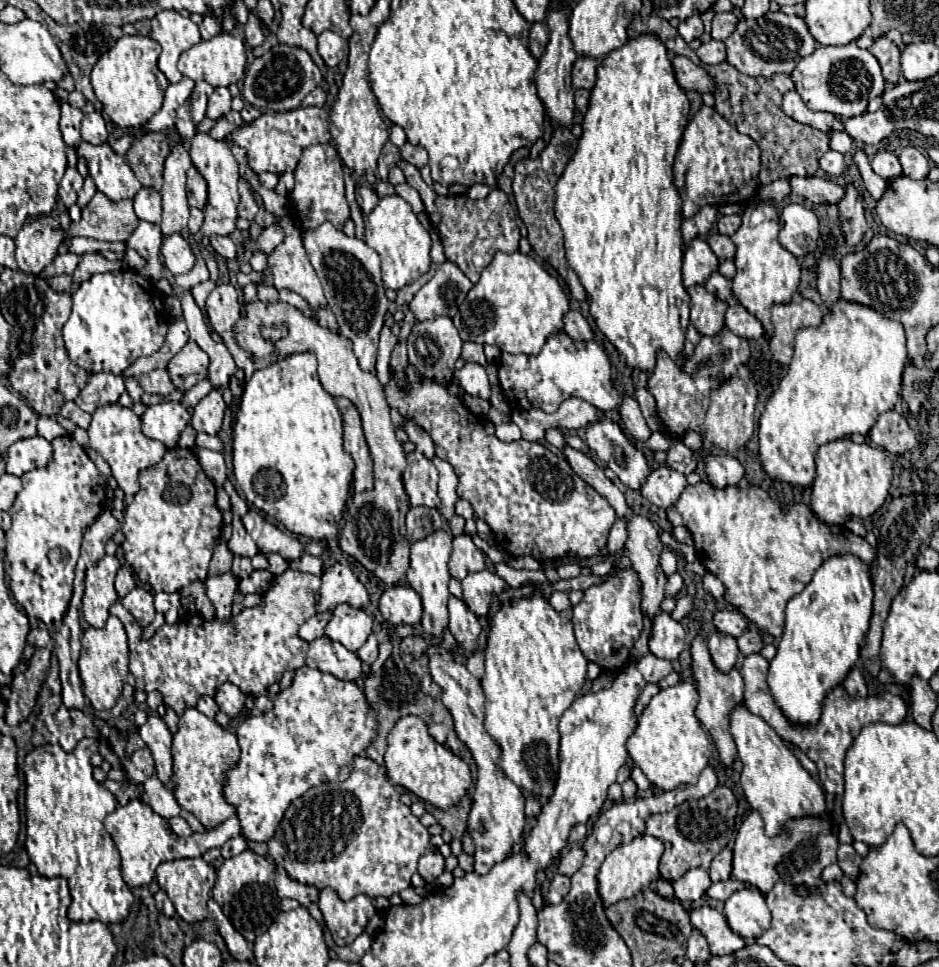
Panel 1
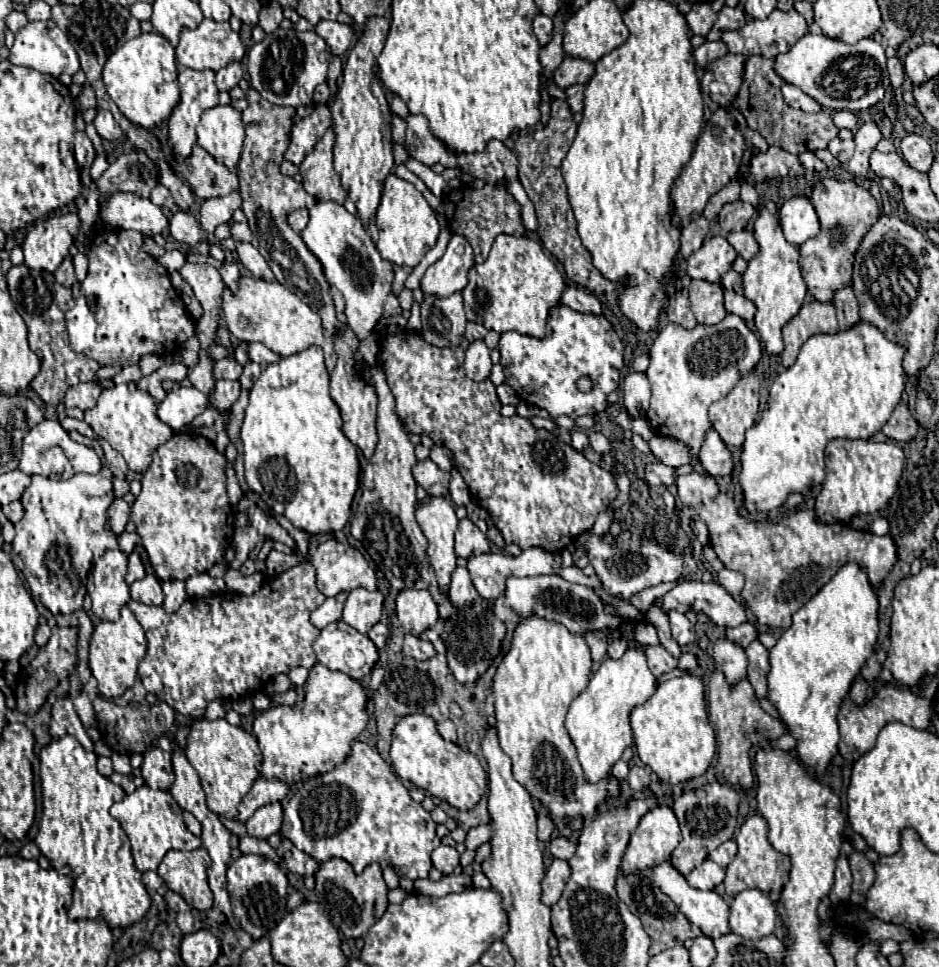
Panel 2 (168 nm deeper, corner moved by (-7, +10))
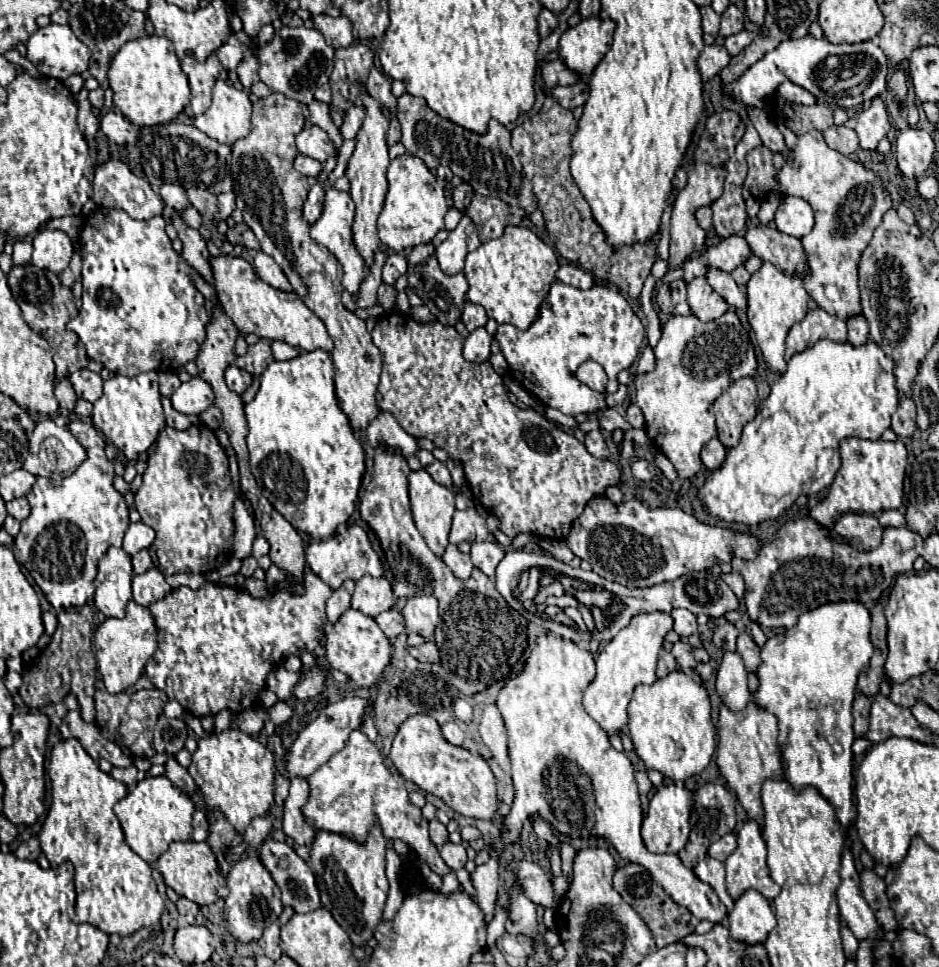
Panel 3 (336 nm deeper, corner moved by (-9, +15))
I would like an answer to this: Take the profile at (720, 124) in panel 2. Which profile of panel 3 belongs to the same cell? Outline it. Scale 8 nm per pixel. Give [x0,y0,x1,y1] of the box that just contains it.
[669,163,727,267]

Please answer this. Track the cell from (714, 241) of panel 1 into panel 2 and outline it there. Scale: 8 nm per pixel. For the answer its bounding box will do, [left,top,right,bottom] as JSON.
[727,228,759,260]

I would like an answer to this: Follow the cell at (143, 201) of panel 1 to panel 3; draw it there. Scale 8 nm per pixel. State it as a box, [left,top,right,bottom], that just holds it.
[161,183,189,211]

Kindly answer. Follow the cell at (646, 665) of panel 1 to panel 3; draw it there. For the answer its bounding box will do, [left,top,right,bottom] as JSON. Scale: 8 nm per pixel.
[657,649,677,677]

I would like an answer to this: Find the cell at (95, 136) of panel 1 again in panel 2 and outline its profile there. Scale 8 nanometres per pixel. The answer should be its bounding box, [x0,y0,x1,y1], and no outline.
[93,110,123,140]

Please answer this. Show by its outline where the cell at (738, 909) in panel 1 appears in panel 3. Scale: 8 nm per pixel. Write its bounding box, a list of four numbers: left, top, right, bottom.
[729,889,777,943]

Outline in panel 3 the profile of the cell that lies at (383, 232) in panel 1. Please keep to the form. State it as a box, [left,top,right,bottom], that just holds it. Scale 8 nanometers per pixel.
[377,155,447,253]

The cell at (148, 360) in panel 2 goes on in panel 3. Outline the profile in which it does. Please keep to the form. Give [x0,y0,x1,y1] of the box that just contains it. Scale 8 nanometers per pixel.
[93,371,167,459]

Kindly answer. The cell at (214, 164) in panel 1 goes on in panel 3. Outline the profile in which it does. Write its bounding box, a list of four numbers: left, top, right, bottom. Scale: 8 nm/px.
[193,81,251,145]

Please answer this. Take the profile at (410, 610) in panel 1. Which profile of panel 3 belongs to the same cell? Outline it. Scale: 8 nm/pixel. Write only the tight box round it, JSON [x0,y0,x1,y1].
[403,595,437,639]

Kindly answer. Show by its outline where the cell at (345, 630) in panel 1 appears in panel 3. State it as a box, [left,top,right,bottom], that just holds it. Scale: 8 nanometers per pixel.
[351,577,395,617]

